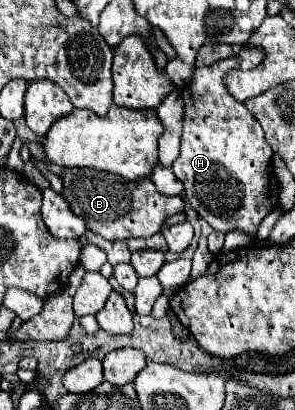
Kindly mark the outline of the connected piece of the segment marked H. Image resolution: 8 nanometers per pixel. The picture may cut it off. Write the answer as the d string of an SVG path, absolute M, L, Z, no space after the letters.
M242 49L238 55L218 61L218 65L200 67L196 69L192 83L182 89L184 97L184 133L182 133L182 149L180 157L172 165L174 175L184 183L184 197L192 205L192 209L206 219L212 229L228 233L234 229L244 231L248 237L256 237L260 221L268 215L268 211L276 205L272 195L272 149L264 141L264 133L260 123L254 119L254 115L246 109L242 101L236 101L236 97L230 95L226 87L226 75L234 69L252 69L262 61L262 55L258 49Z

